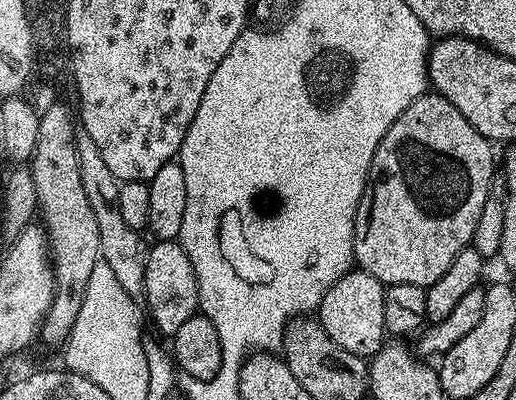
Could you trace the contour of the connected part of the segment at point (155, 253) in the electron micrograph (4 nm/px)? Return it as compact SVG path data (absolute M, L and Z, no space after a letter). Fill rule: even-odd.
M155 240L148 247L145 258L143 300L145 305L147 304L147 312L151 315L152 322L167 338L174 336L176 330L188 318L193 318L200 311L199 287L193 262L189 262L189 254L185 254L182 243L174 240Z

